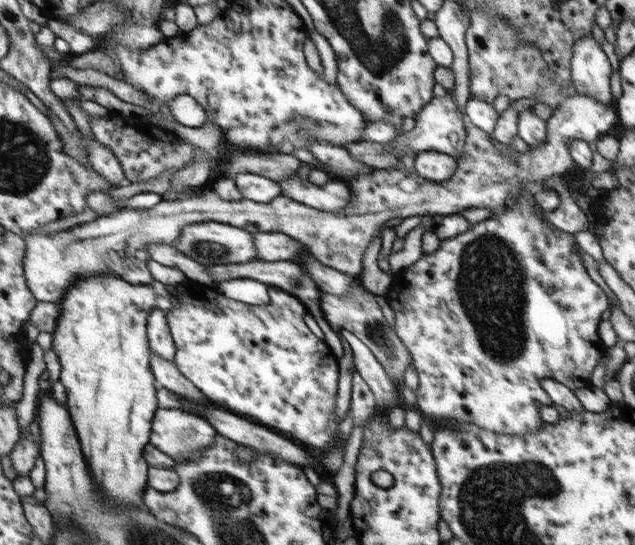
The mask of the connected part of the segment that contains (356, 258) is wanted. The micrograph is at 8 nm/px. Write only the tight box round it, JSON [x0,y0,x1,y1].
[25,94,617,304]

